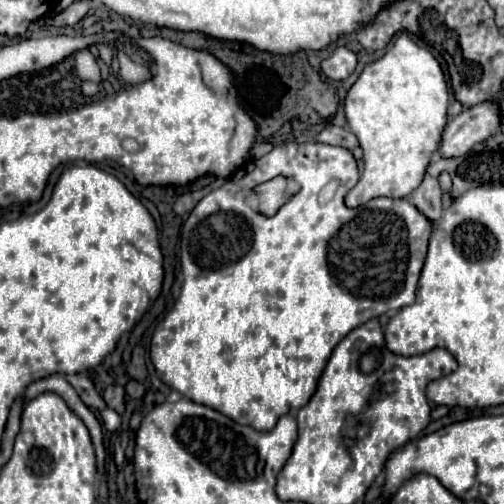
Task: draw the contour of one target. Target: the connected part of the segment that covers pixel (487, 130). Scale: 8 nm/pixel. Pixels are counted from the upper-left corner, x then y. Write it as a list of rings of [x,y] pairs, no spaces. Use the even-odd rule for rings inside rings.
[[[491,103],[473,105],[451,117],[443,129],[439,153],[441,157],[461,157],[475,143],[485,141],[499,129],[499,111]]]

